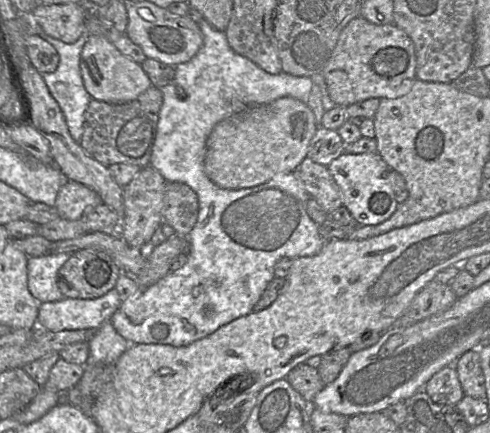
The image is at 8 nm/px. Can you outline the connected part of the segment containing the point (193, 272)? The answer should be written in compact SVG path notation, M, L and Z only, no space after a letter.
M204 18L197 24L203 35L201 48L189 61L176 65L174 79L159 88L163 101L150 158L151 167L159 171L167 182L185 183L197 194L198 218L188 234L190 255L187 263L176 271L170 271L158 282L141 288L137 295L122 302L115 287L96 299L65 298L58 287L57 275L73 253L28 257L28 289L40 303L38 328L55 332L98 330L109 321L131 344L187 346L207 337L234 319L250 313L268 283L275 277L274 267L281 258L311 256L323 248L326 240L319 233L319 225L306 210L310 195L294 172L277 174L253 187L225 189L216 185L204 171L206 141L218 122L248 107L267 104L284 96L307 103L313 85L311 78L297 77L283 71L279 74L267 73L250 59L236 53L229 46L225 32L213 28Z

